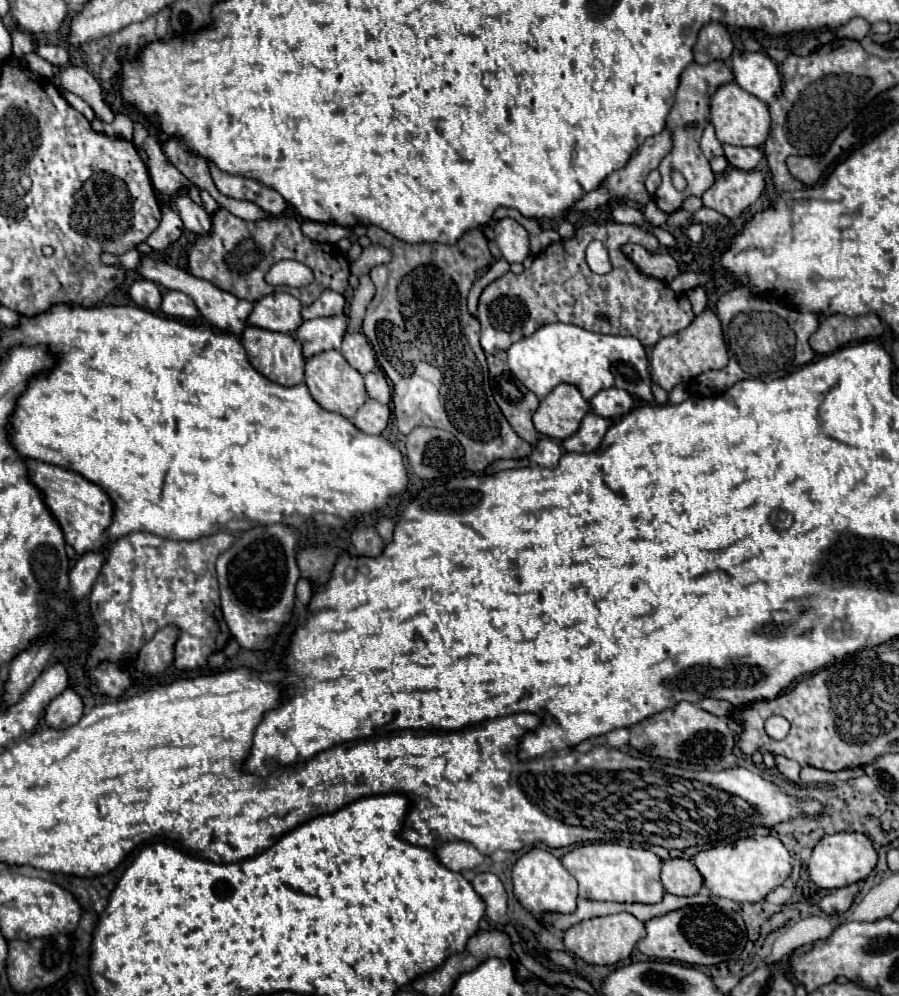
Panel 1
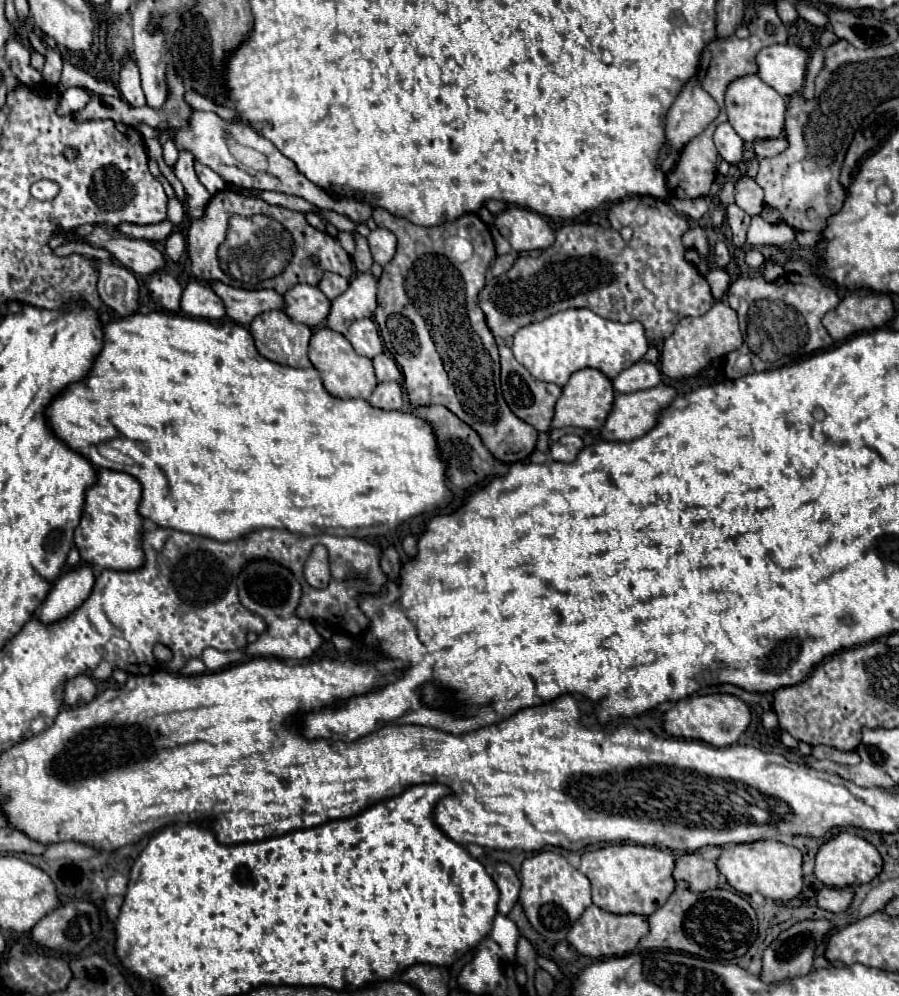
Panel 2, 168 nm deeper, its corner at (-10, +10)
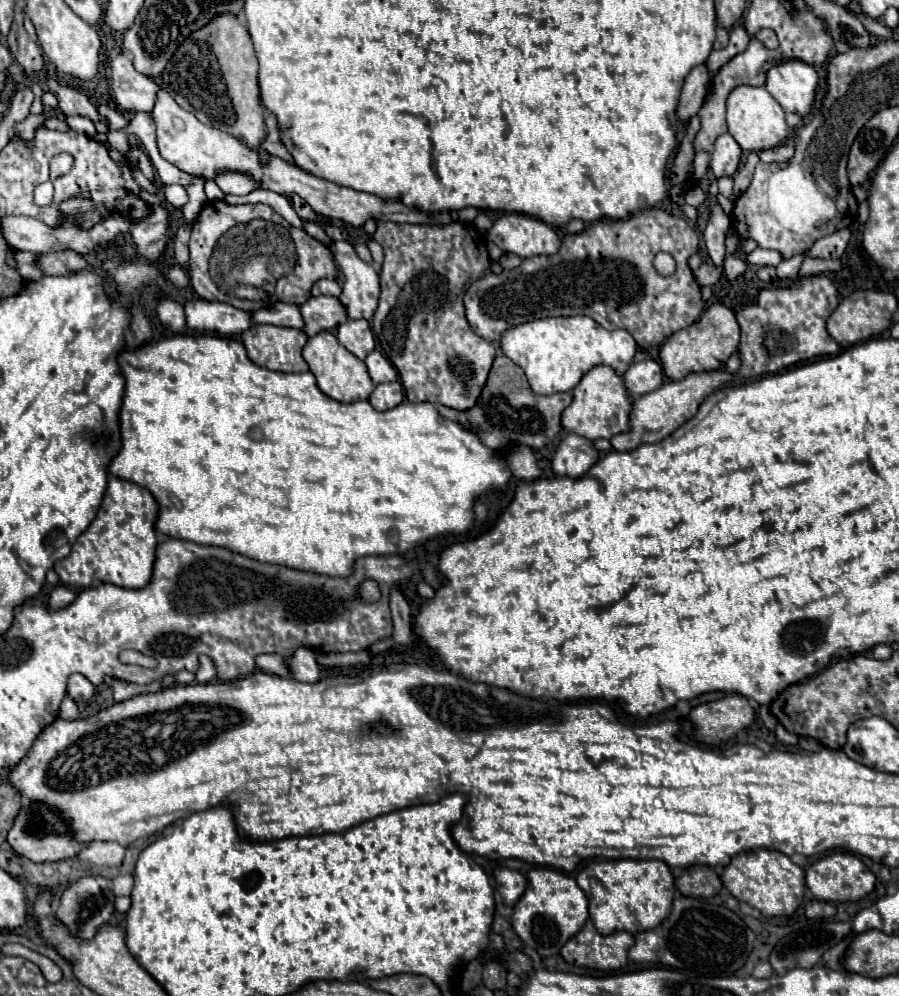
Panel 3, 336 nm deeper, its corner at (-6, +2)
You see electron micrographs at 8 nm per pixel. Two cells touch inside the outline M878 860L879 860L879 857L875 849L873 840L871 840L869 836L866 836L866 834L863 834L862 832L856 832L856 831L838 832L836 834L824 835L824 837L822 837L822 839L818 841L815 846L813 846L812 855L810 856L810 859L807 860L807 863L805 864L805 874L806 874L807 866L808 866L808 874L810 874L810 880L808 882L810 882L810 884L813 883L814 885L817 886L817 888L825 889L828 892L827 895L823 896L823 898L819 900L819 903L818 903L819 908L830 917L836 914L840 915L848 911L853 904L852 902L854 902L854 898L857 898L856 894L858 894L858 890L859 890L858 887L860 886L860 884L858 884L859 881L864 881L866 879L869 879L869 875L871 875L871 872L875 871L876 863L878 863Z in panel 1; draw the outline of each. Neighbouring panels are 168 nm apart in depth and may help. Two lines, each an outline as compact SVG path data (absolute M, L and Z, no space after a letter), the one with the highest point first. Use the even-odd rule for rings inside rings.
M838 832L836 834L831 835L824 835L820 841L817 842L815 846L812 848L812 855L810 856L810 859L807 860L807 863L805 864L805 874L806 874L806 867L808 866L808 874L810 874L810 880L808 882L813 883L817 886L819 889L825 889L827 892L831 891L835 888L842 888L843 886L849 886L849 884L853 884L859 881L864 881L866 879L869 879L869 875L871 875L872 871L875 871L876 863L878 863L879 857L877 854L877 851L875 849L873 840L869 836L866 836L866 834L863 834L862 832Z
M858 883L832 889L819 900L819 908L830 917L845 913L852 906L854 898L857 898L856 894L858 894L858 887L860 886Z

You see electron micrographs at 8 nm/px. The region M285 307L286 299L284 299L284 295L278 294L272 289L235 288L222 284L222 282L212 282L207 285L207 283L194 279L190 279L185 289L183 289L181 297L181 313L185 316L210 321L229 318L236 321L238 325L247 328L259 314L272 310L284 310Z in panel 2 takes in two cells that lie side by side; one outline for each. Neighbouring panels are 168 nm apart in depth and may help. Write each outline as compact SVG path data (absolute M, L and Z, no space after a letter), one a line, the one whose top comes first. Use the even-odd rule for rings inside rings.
M190 279L183 289L181 313L191 318L219 321L227 318L224 301L207 283Z
M212 282L209 286L224 301L227 318L247 328L259 314L286 307L284 295L272 289L235 288L222 282Z

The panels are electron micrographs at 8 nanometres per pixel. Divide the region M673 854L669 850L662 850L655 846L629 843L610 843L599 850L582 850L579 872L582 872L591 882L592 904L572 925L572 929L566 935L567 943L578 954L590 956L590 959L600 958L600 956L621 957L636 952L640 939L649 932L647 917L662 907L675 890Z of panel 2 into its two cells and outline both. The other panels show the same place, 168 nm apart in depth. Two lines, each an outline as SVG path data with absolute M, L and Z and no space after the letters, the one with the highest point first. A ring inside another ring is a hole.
M610 843L599 850L582 850L579 872L591 882L592 903L611 914L651 916L675 890L675 858L669 850L655 846Z
M592 903L572 925L565 940L578 954L590 956L590 959L600 958L600 956L621 957L636 952L640 939L647 935L647 932L649 932L647 917L639 914L611 914Z

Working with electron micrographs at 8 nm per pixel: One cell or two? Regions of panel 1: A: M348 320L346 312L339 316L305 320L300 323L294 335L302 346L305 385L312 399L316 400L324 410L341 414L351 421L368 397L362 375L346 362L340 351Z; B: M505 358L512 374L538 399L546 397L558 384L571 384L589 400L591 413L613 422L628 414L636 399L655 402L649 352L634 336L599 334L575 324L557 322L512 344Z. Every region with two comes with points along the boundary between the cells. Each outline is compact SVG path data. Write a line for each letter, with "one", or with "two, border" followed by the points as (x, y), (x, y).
A: two, border (339, 348), (320, 351), (305, 361)
B: two, border (635, 399), (627, 391), (613, 386), (601, 389), (589, 401)

